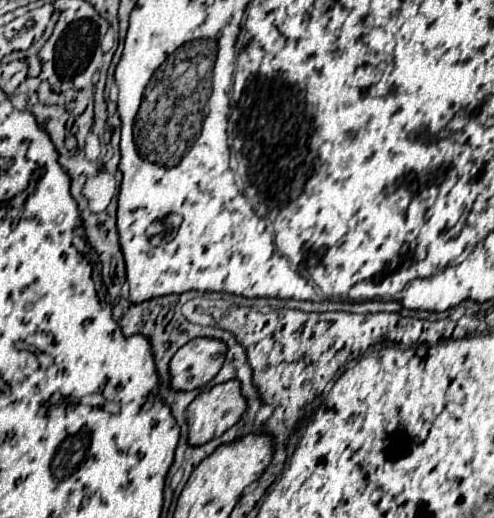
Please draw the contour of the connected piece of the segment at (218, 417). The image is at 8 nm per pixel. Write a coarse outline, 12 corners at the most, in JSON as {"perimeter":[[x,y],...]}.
{"perimeter":[[239,382],[201,392],[187,408],[189,446],[219,438],[245,412]]}

